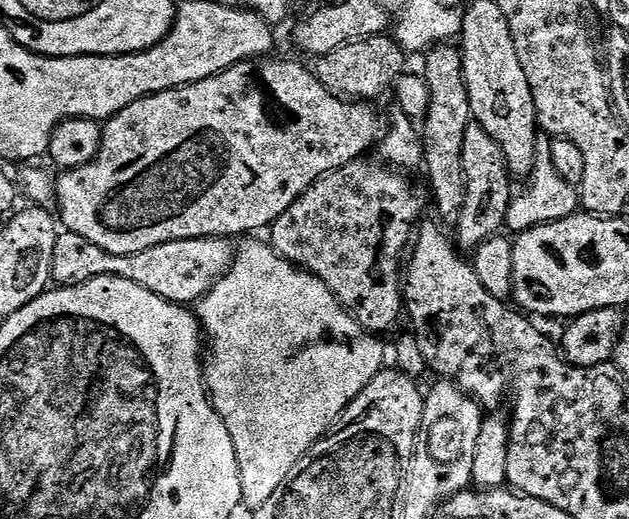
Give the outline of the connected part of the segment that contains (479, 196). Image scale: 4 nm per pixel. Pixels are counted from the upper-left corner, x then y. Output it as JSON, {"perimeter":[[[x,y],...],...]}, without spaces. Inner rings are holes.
{"perimeter":[[[479,124],[466,128],[466,141],[462,144],[462,168],[466,172],[466,204],[462,206],[460,219],[454,224],[454,238],[461,251],[475,252],[483,242],[497,237],[505,229],[508,209],[514,197],[514,179],[508,173],[502,148],[498,148],[494,136],[490,136],[490,132]]]}

